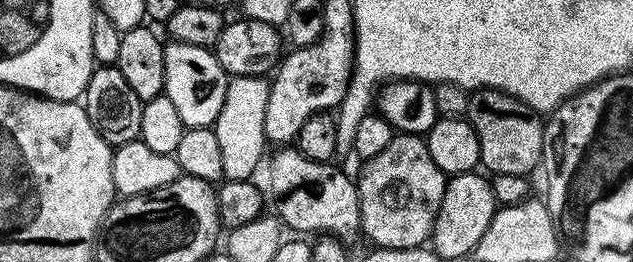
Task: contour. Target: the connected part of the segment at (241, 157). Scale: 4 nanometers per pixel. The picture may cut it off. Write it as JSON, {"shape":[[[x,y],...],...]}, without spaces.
{"shape":[[[231,76],[227,81],[225,106],[221,106],[221,114],[217,114],[217,122],[213,127],[217,134],[217,143],[221,146],[223,175],[228,180],[252,179],[263,160],[263,148],[268,147],[265,138],[265,106],[269,103],[270,89],[270,83],[261,76]]]}

